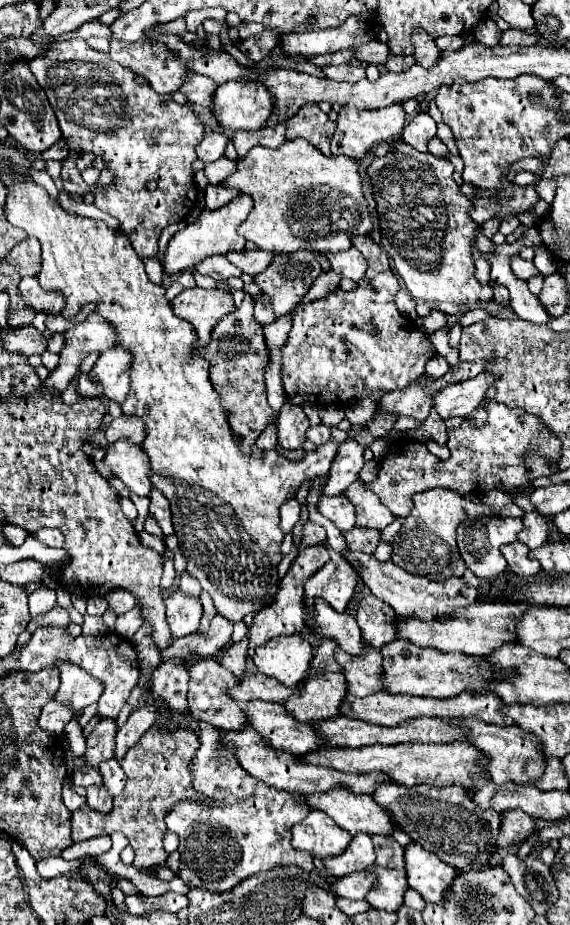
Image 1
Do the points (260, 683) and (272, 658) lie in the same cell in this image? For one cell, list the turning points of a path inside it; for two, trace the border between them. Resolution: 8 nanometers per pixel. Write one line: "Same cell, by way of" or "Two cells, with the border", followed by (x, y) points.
Two cells, with the border (254, 669), (262, 672), (262, 674), (266, 674), (266, 676), (269, 676), (270, 678), (275, 678), (278, 682), (282, 682), (284, 686), (298, 687)

